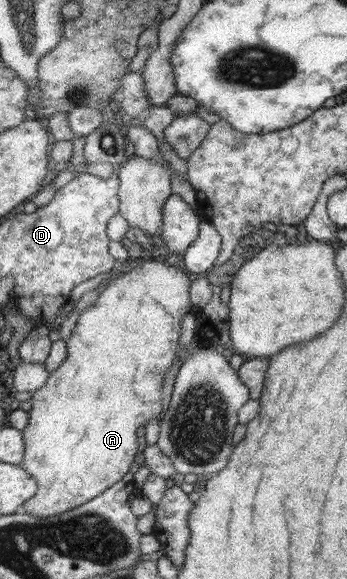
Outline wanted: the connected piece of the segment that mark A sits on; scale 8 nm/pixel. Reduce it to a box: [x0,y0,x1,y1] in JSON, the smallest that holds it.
[21,258,192,517]

